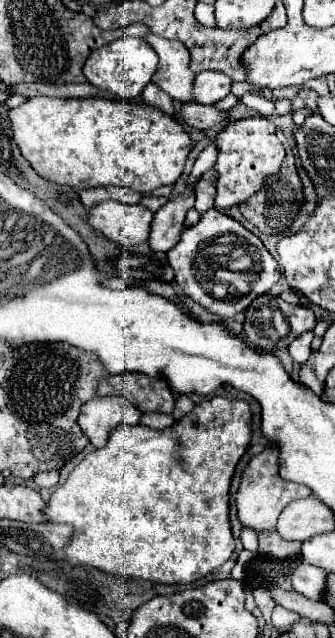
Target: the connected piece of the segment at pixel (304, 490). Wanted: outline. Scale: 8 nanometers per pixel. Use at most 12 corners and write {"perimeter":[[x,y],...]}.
{"perimeter":[[277,447],[243,471],[237,515],[243,527],[273,531],[279,513],[313,491],[281,481]]}

